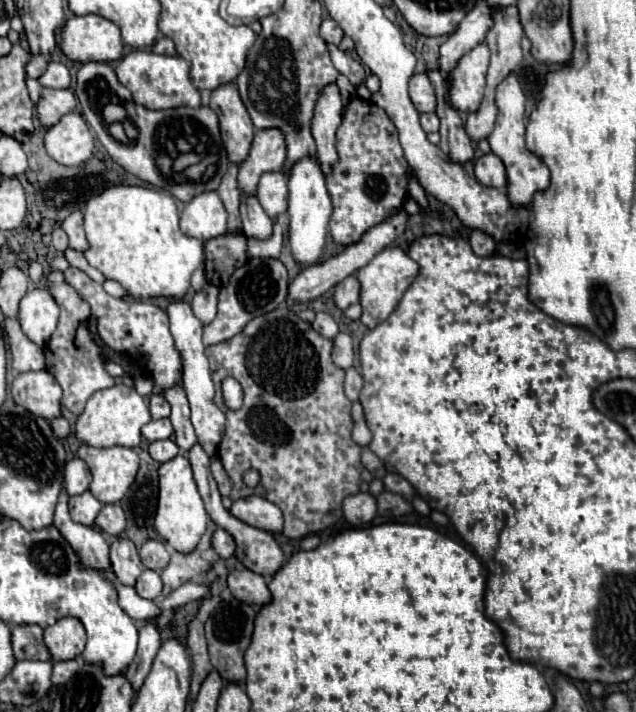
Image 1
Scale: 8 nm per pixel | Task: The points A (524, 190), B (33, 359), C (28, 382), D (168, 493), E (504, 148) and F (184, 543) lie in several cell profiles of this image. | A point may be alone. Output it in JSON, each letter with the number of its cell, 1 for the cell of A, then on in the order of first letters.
{"A":1,"B":2,"C":3,"D":4,"E":1,"F":4}

